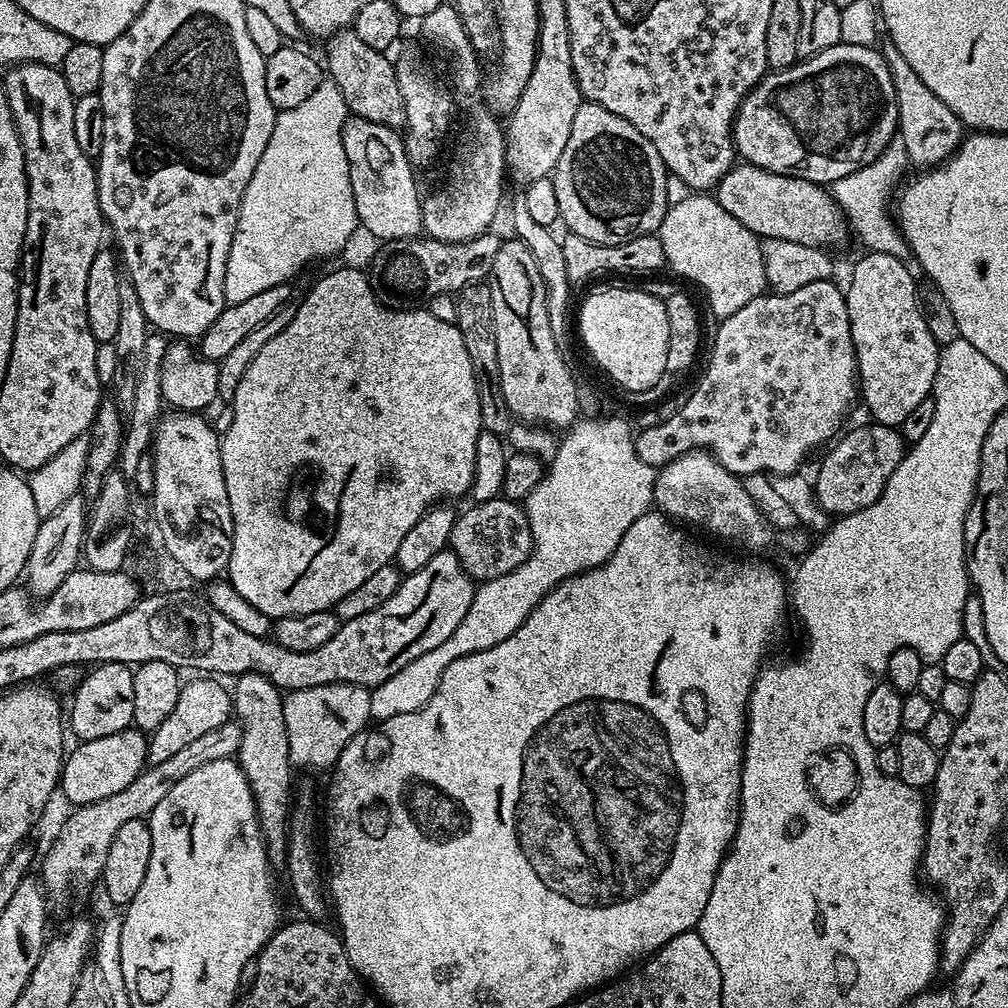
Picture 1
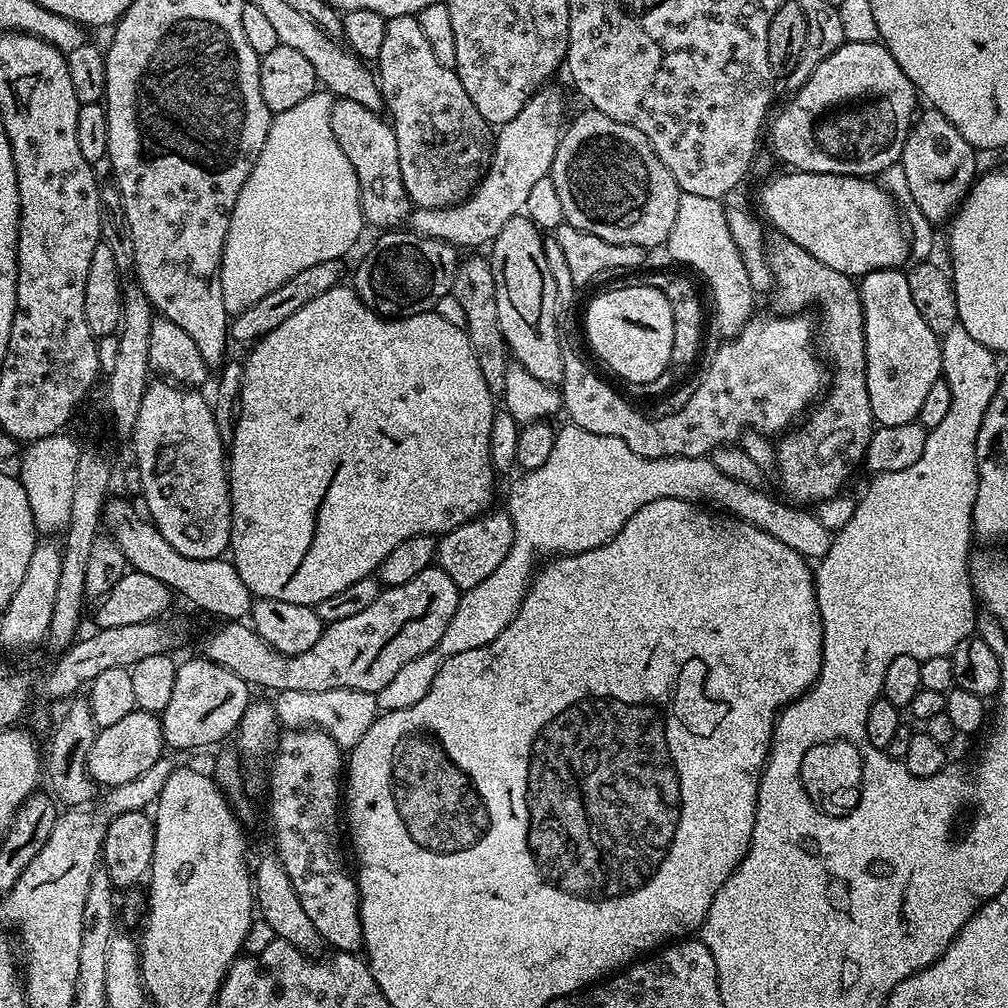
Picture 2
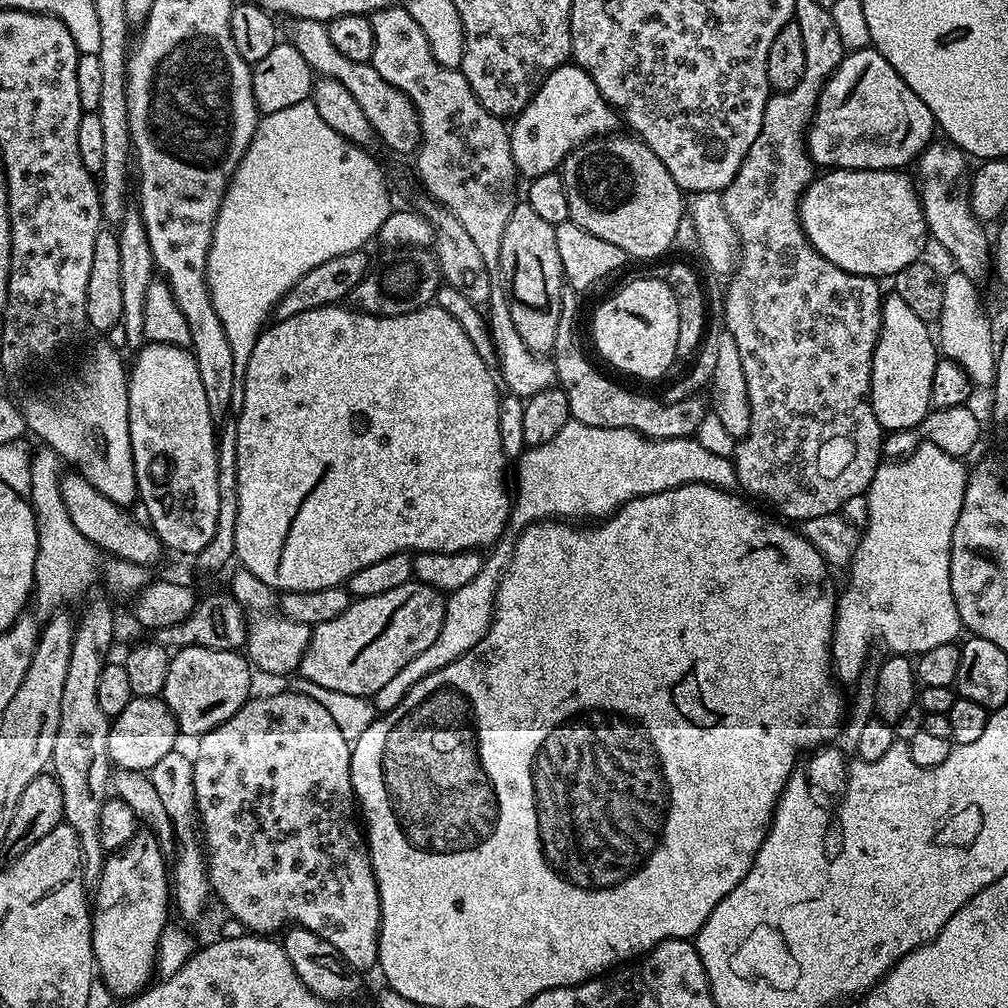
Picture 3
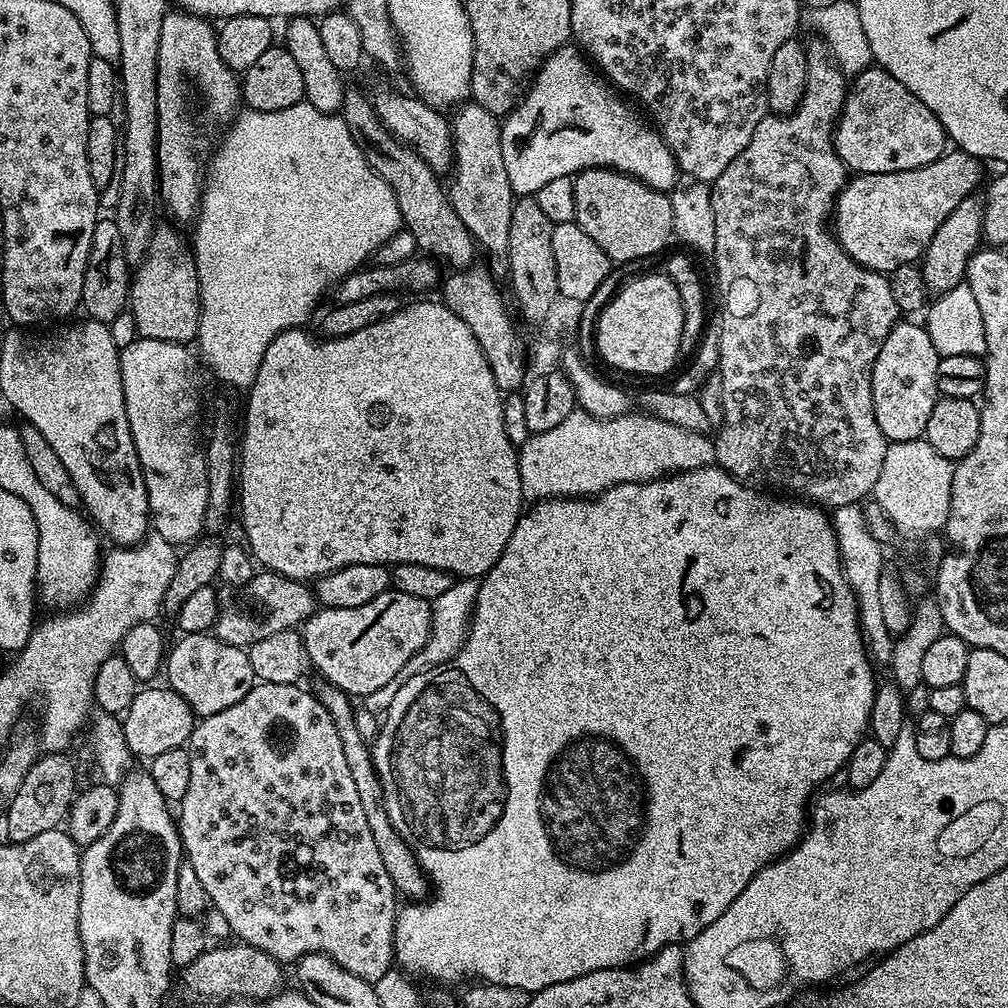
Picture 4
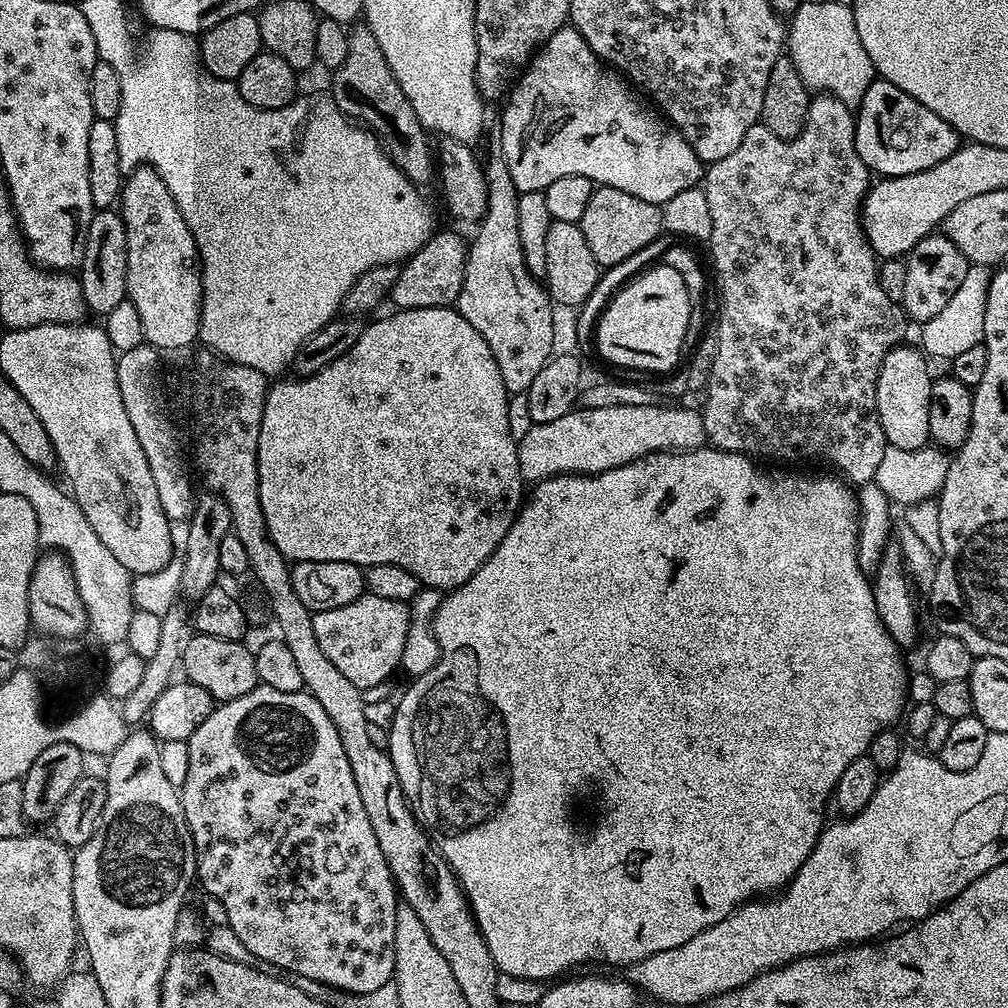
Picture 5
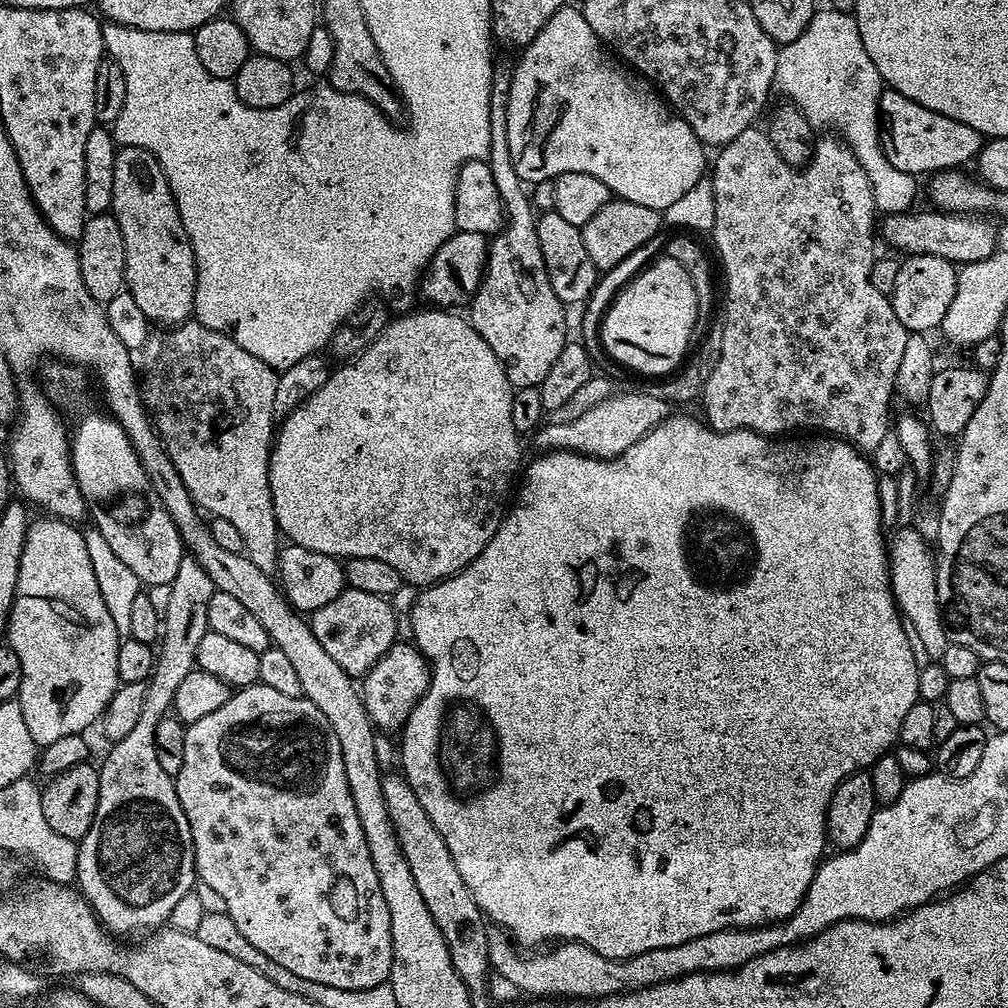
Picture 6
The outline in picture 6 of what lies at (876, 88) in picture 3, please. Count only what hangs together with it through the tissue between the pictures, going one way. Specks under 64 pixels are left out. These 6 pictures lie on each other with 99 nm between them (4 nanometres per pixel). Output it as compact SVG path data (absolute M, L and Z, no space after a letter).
M891 90L880 93L878 131L880 145L890 166L898 166L898 170L917 178L923 177L923 172L935 174L971 165L986 143L985 136L974 130L974 126L966 126L966 122L954 122L954 118L946 118L946 114L926 110L926 106L918 106L918 102L906 98L906 94Z

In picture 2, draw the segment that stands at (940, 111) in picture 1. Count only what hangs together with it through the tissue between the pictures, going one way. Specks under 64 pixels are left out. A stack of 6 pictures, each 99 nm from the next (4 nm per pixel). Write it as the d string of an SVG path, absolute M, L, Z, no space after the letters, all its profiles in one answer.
M925 107L913 119L899 164L906 170L906 186L910 186L912 203L922 210L922 214L926 214L933 225L940 226L940 223L943 225L951 221L968 197L968 191L978 179L976 156L977 149L966 142L958 130L954 130L954 122L950 122L950 118L946 118L938 109Z

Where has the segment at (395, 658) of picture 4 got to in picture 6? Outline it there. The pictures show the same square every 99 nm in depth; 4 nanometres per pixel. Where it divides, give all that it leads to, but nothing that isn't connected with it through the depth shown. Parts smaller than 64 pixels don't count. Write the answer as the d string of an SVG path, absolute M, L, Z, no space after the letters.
M345 587L344 592L334 598L334 602L326 602L326 606L311 613L314 638L322 642L326 654L330 654L330 658L334 658L334 662L338 662L338 666L342 666L349 676L363 677L378 662L378 658L382 658L382 654L386 654L386 650L397 643L396 612L388 604L391 603L383 596Z

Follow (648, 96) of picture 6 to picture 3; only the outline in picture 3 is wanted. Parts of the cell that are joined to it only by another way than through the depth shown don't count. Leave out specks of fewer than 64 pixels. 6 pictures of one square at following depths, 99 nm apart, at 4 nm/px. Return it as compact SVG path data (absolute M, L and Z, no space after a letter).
M575 62L558 66L544 79L520 115L511 121L510 150L516 172L524 178L531 178L557 171L578 145L615 133L619 129L616 127L621 127L621 124L616 109L602 98L586 70L579 68Z

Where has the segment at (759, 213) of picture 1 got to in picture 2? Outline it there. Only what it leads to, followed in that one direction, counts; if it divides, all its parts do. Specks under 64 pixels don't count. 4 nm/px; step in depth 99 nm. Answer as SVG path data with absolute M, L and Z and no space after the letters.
M795 170L785 173L785 176L774 177L760 192L760 208L765 216L763 219L768 219L779 235L814 254L814 258L830 266L830 270L838 270L853 278L883 268L900 268L903 260L909 259L910 240L898 205L875 179Z

